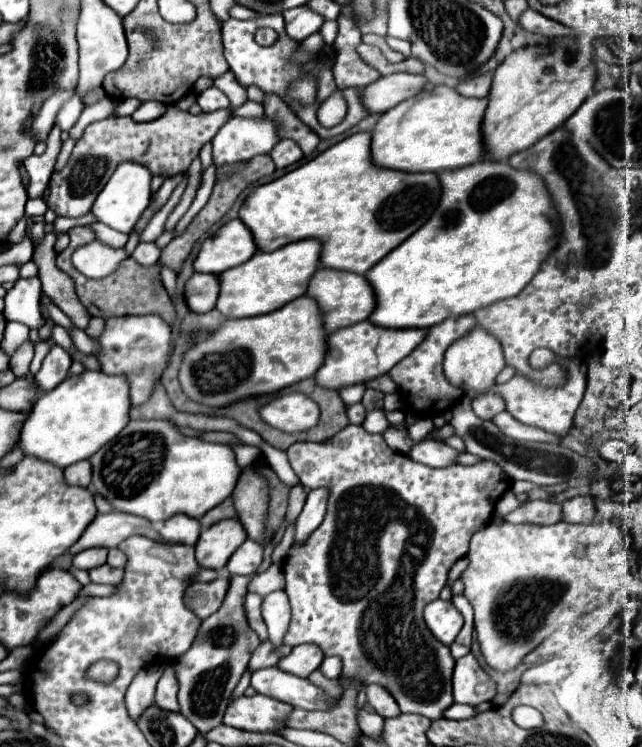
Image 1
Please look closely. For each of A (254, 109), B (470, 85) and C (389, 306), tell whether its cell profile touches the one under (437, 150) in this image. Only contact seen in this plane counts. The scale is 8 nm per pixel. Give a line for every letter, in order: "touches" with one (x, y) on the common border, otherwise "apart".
A: apart
B: touches (467, 96)
C: touches (460, 166)

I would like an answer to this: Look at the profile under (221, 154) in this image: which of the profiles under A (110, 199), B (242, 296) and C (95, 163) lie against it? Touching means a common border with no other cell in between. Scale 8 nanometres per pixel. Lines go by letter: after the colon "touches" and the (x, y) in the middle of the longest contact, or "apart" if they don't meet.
A: apart
B: apart
C: touches (221, 126)

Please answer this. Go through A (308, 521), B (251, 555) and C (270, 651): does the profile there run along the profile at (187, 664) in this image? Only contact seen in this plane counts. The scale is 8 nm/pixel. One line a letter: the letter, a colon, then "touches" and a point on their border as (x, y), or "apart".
A: apart
B: touches (238, 574)
C: touches (251, 654)

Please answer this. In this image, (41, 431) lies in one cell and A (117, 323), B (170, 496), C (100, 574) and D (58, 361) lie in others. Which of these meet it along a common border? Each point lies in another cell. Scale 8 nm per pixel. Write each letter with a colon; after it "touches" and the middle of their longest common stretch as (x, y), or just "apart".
A: touches (126, 381)
B: touches (109, 441)
C: apart
D: touches (55, 386)

